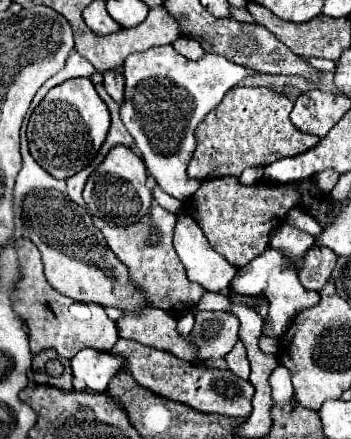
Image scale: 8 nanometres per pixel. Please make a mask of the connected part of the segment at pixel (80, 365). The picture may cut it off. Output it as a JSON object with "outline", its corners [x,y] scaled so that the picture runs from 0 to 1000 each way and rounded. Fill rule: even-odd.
{"outline":[[[265,795],[225,800],[208,818],[208,854],[236,863],[259,891],[299,891],[316,859],[356,841],[356,813],[322,809],[322,804],[288,804]]]}

